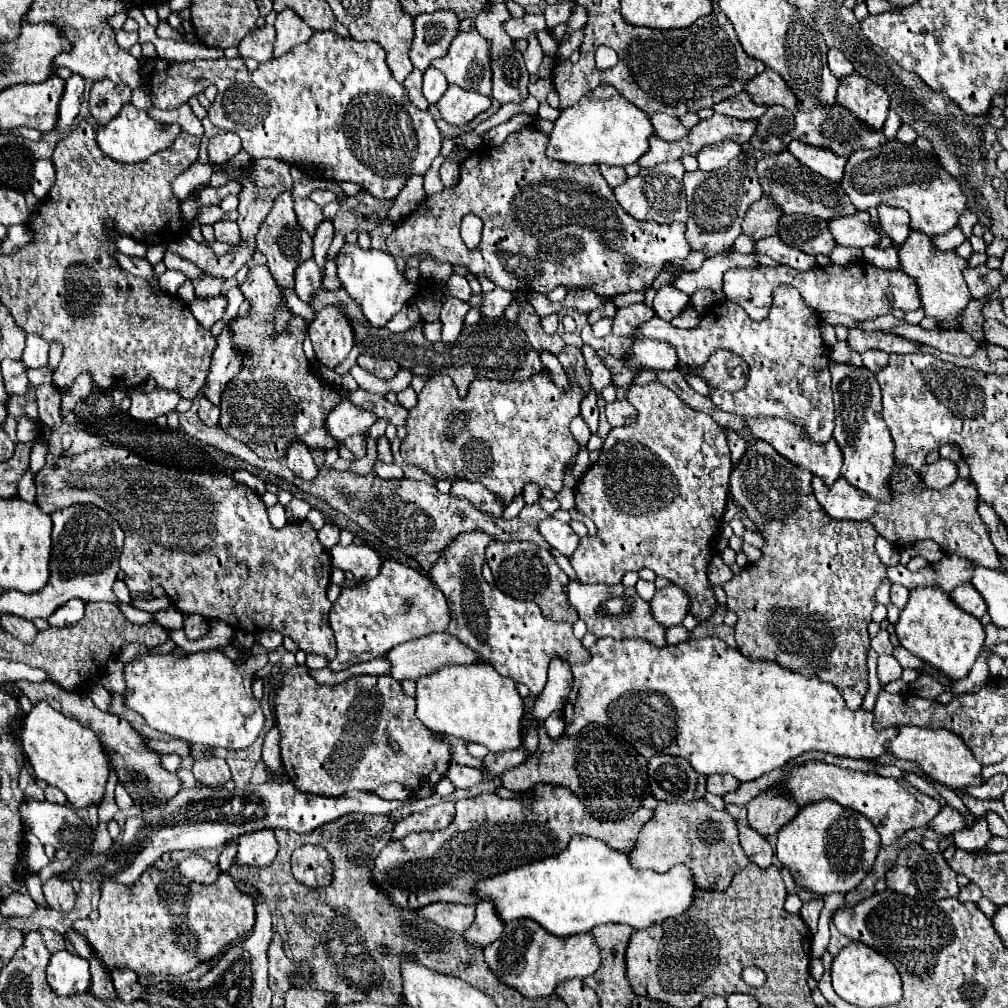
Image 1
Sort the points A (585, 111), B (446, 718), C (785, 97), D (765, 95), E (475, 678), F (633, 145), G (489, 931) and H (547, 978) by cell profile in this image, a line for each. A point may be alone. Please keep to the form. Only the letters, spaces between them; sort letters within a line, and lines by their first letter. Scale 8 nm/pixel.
A F
B E
C D
G
H

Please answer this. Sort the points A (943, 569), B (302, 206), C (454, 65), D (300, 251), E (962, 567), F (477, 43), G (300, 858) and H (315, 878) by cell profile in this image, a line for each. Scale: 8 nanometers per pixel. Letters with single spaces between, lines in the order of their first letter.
A E
B
C F
D
G H

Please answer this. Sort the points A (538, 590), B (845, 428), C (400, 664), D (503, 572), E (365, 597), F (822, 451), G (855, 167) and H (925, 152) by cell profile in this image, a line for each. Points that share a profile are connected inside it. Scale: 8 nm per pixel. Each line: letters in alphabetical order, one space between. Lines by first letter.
A D
B
C
E
F
G H

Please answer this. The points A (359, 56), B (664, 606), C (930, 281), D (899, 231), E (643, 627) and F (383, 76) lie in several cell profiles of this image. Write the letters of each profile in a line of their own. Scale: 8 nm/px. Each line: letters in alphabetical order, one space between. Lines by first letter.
A F
B
C
D
E

